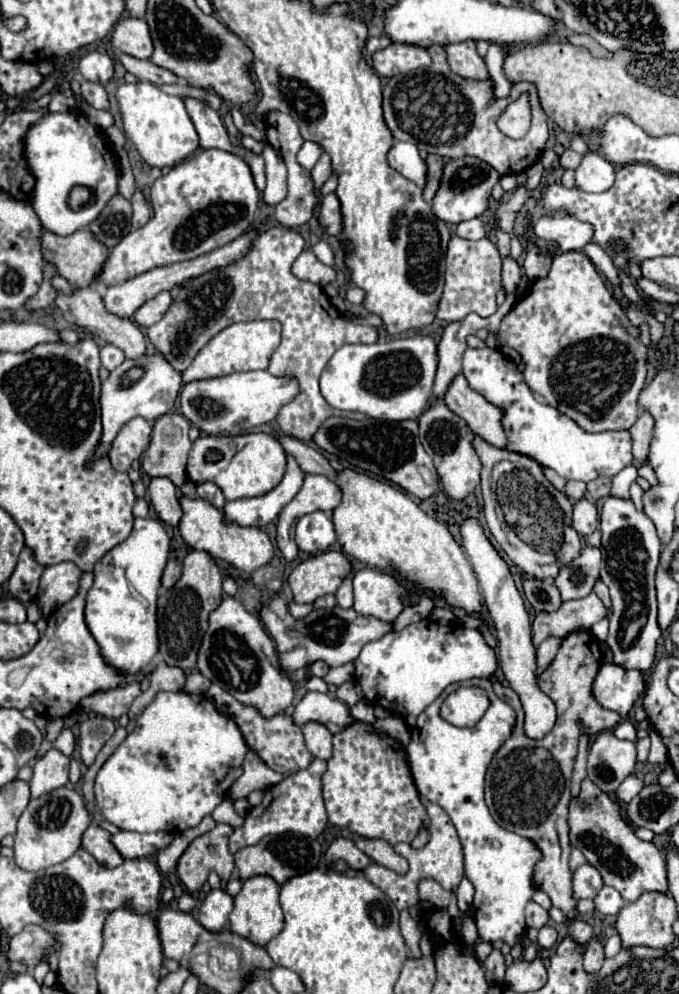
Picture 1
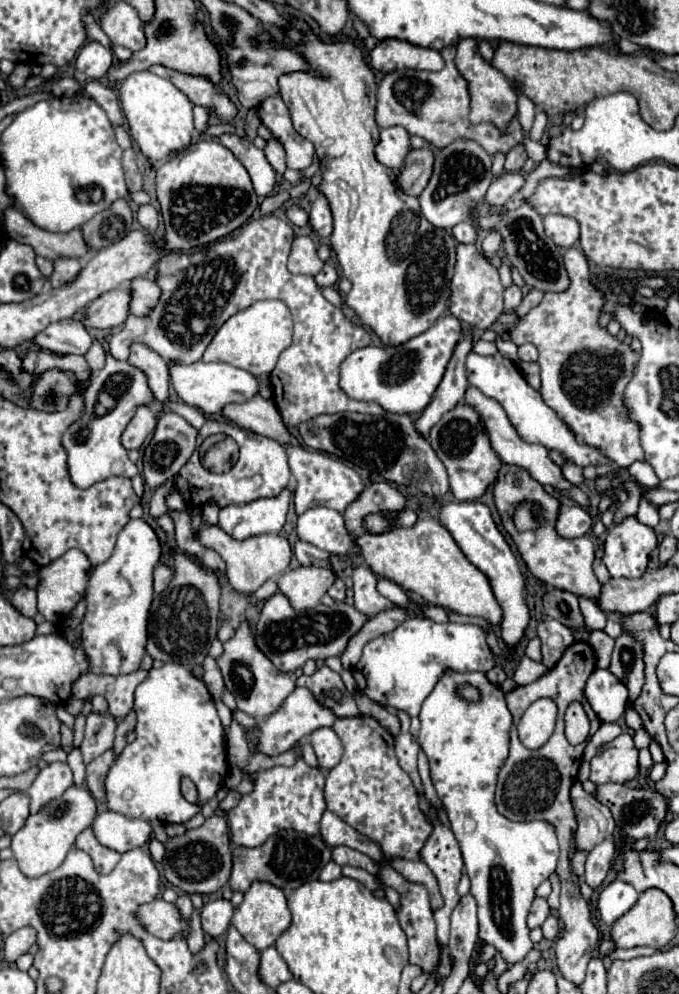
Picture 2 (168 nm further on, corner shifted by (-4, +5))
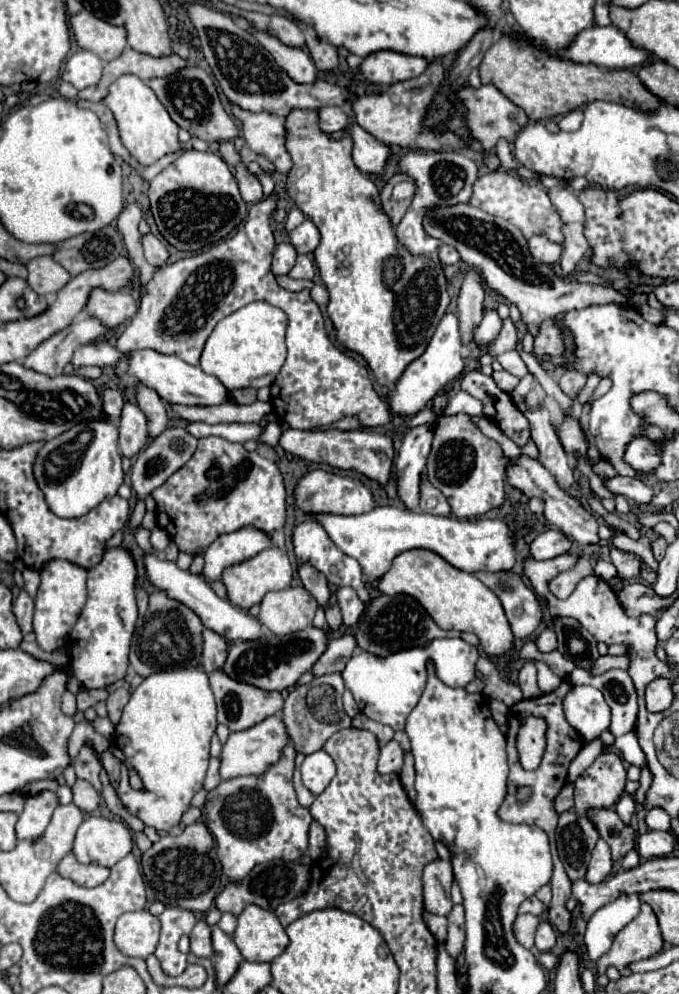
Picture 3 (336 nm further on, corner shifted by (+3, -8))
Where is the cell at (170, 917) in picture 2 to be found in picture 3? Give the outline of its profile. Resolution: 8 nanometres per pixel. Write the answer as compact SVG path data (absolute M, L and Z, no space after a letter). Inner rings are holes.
M148 909L124 913L116 923L114 941L124 955L146 959L160 941L160 919Z

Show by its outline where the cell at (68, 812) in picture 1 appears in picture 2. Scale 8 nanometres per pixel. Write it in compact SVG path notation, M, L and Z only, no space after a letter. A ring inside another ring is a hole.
M71 786L61 798L49 802L41 812L27 818L25 826L11 838L11 850L13 858L19 864L19 870L27 878L39 878L51 870L55 870L67 856L67 852L73 848L75 838L93 824L97 816L95 800L87 788Z

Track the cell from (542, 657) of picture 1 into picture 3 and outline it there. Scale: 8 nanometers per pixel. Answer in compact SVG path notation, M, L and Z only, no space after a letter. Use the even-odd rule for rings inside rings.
M544 629L538 639L536 639L536 647L540 653L550 653L556 649L556 635L550 629Z

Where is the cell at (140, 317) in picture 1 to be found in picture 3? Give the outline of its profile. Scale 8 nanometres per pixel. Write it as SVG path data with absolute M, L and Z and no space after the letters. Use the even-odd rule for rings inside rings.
M94 289L90 293L86 311L100 319L106 327L116 329L124 323L128 323L138 313L138 301L132 293L118 291L118 293L106 293L102 289Z

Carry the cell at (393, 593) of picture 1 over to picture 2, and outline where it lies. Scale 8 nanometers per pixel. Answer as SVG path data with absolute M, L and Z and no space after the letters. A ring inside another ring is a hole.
M365 566L355 568L355 572L353 572L353 598L355 598L355 604L353 606L359 612L363 612L365 616L373 616L381 610L393 608L393 602L383 598L377 592L375 586L377 586L377 578L369 568L365 568Z

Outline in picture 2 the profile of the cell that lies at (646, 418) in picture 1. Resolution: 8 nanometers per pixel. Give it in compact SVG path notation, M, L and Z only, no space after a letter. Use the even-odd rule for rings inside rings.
M645 460L635 462L629 468L629 474L631 474L631 478L635 482L638 482L644 488L657 488L660 484L660 480L654 473L653 468Z

